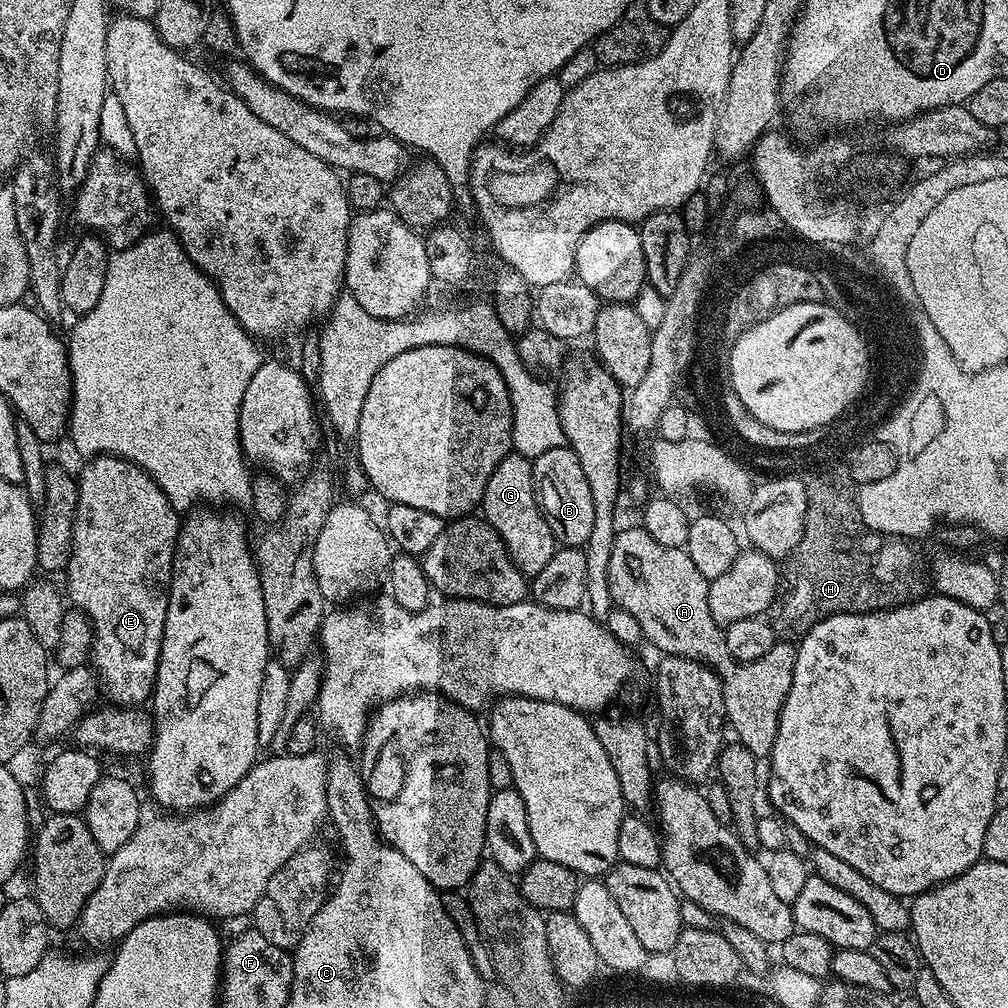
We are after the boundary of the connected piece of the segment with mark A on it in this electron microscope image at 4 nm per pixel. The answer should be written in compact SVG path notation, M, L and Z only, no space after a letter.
M643 526L634 529L626 530L625 532L616 533L616 541L614 542L614 550L610 554L610 570L608 571L608 585L610 586L610 594L612 595L613 605L622 610L626 610L635 620L638 621L638 626L642 626L642 634L645 641L650 645L653 644L657 648L657 653L665 656L681 656L682 658L694 658L698 662L708 665L718 674L718 678L722 682L722 694L724 695L724 715L726 724L729 729L736 731L735 739L742 746L746 746L746 750L750 750L750 754L754 754L757 758L771 757L774 750L774 738L778 738L778 722L782 714L782 706L786 702L786 698L790 694L790 686L794 682L794 666L796 665L796 650L795 643L778 642L766 654L762 654L762 658L758 658L750 664L742 664L737 662L730 654L730 650L724 641L725 629L714 622L714 614L710 614L710 598L708 597L709 581L702 578L702 574L698 571L698 566L694 566L694 562L690 562L687 551L674 546L661 546L659 542L654 542L654 538L650 538L650 534L646 534Z

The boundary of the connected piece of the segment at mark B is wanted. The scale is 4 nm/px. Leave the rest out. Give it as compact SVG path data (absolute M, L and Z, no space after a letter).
M565 446L538 454L532 460L532 477L536 501L557 545L570 548L587 545L590 530L594 530L594 494L590 490L590 482L586 482L582 462L578 462L574 450Z

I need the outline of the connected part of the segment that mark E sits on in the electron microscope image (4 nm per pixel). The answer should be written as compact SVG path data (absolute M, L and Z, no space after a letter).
M93 456L87 461L88 464L81 472L78 472L78 483L76 490L78 492L78 502L76 503L76 517L74 518L74 526L72 527L72 552L68 556L68 567L66 569L66 577L68 576L68 592L66 591L67 599L70 601L73 609L85 612L88 615L88 619L92 621L92 650L90 653L90 664L94 669L97 677L99 687L109 696L111 703L116 706L136 706L141 702L139 700L147 701L152 695L152 689L156 686L156 667L160 661L160 647L162 646L162 638L164 637L164 623L166 622L166 606L168 605L168 585L172 582L172 556L176 552L176 535L180 532L180 526L182 523L181 517L178 515L175 508L173 508L170 501L166 498L166 494L162 494L162 490L157 486L155 482L150 478L150 474L146 474L142 471L137 464L132 464L128 460L123 460L120 456Z

